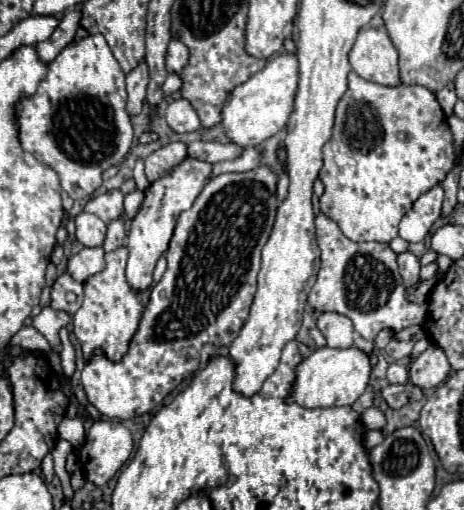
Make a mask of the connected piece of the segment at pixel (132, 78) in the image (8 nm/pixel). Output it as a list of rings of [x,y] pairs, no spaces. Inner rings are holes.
[[[140,62],[140,66],[126,76],[126,90],[128,90],[126,110],[132,116],[142,112],[144,98],[146,98],[146,86],[148,86],[148,68],[146,68],[146,62]]]

